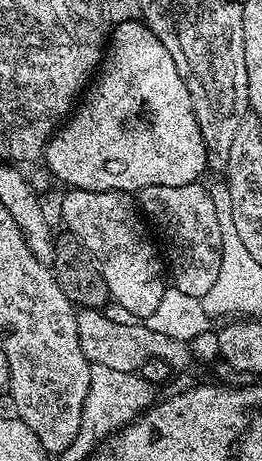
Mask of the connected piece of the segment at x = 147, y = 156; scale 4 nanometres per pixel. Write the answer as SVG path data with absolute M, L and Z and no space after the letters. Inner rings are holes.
M143 20L127 21L115 26L111 30L110 40L107 42L103 58L94 80L87 86L82 100L75 106L74 112L65 120L64 124L53 133L48 140L48 145L42 154L42 161L48 164L48 169L64 184L64 187L73 189L85 189L86 191L122 191L135 194L146 187L182 187L183 185L195 185L200 177L208 169L208 149L202 143L202 131L198 131L198 119L194 119L194 107L190 103L190 91L186 83L182 83L182 75L178 75L178 67L174 67L174 59L170 59L170 53L155 35L148 30Z

